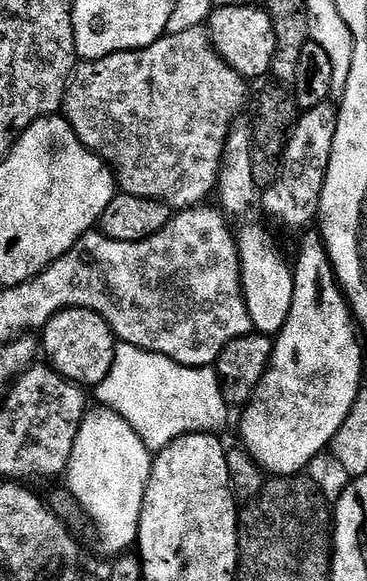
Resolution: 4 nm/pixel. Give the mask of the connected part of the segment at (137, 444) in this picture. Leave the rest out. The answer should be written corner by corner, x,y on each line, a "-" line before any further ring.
92,407
80,420
80,430
74,439
74,451
68,464
66,489
82,513
84,509
85,515
92,520
100,536
102,552
120,555
136,545
153,460
153,450
142,443
139,435
117,413
103,407

